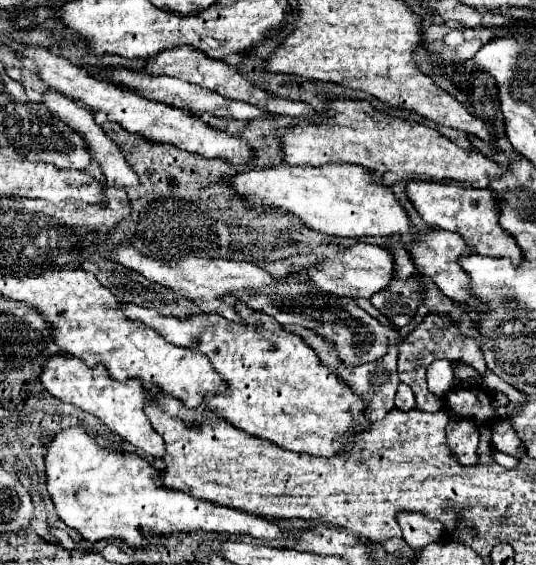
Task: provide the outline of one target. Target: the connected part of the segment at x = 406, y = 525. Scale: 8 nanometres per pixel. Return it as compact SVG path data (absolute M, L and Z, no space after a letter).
M401 511L397 518L405 541L413 548L419 549L438 542L443 535L443 525L431 523L431 519L421 517L421 513Z

